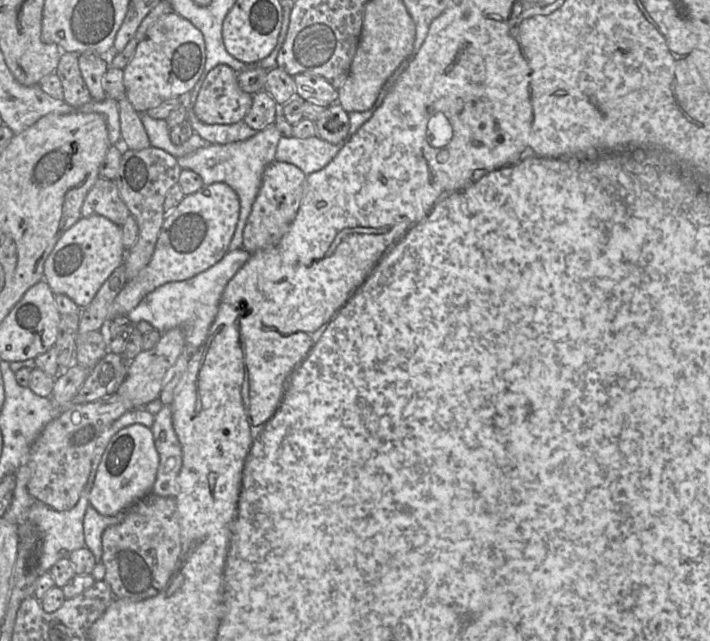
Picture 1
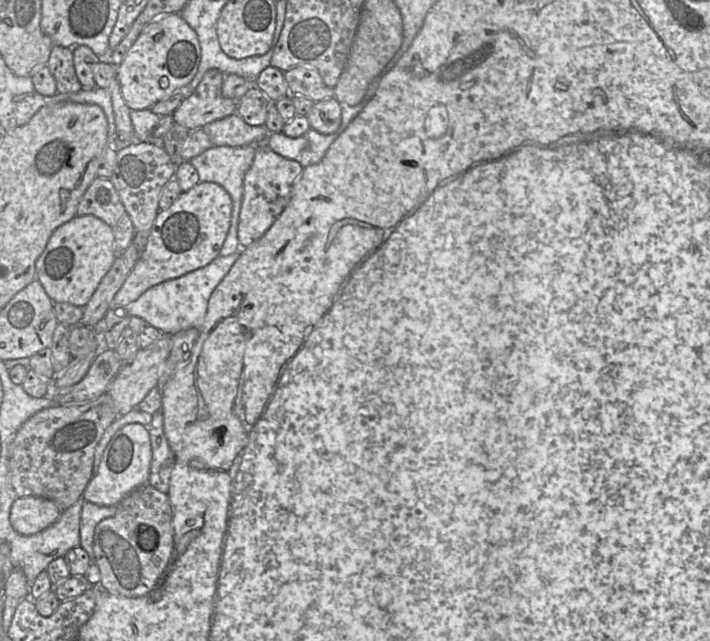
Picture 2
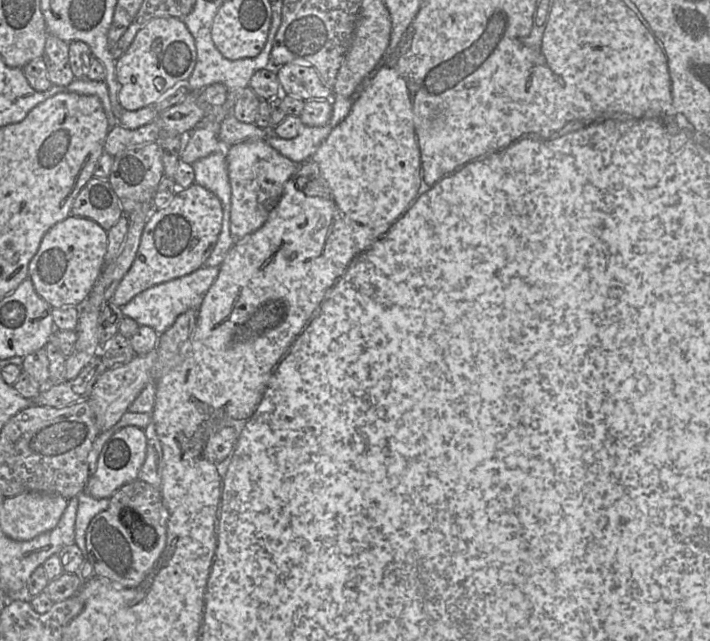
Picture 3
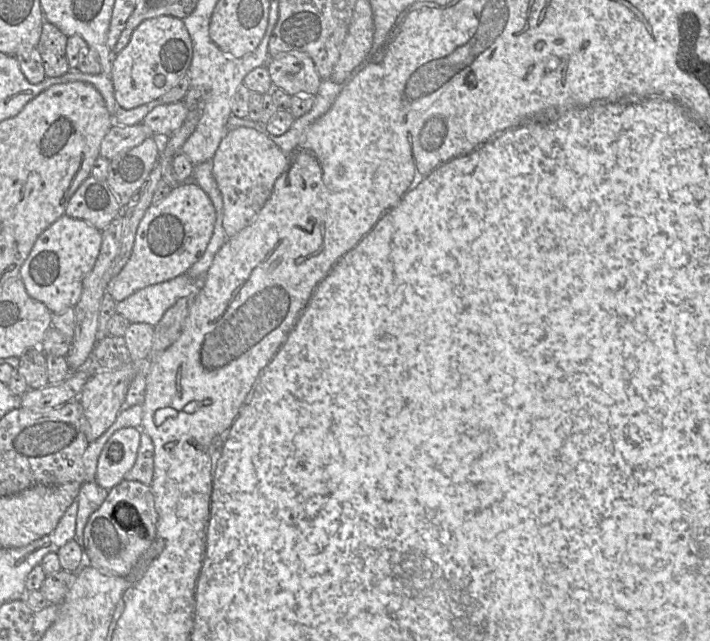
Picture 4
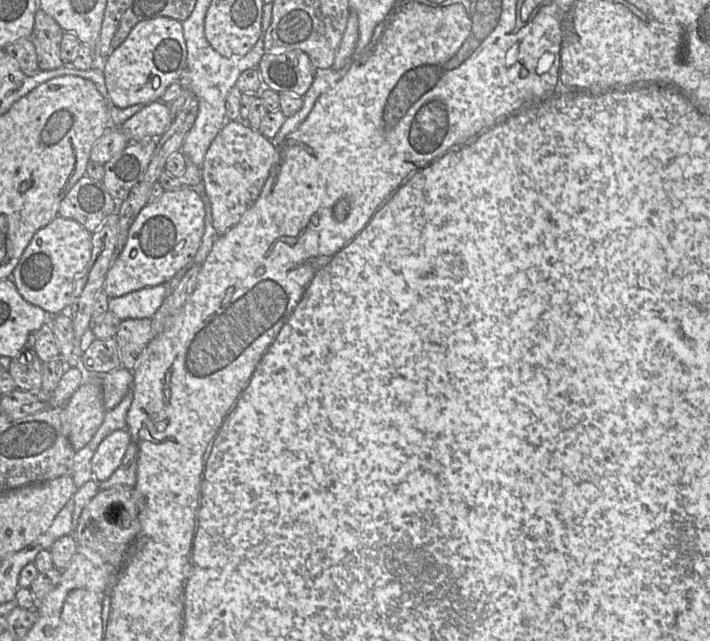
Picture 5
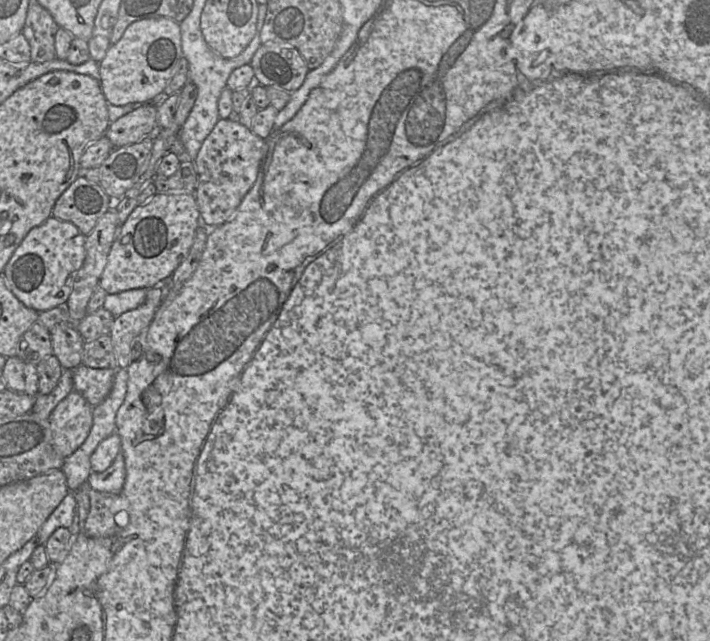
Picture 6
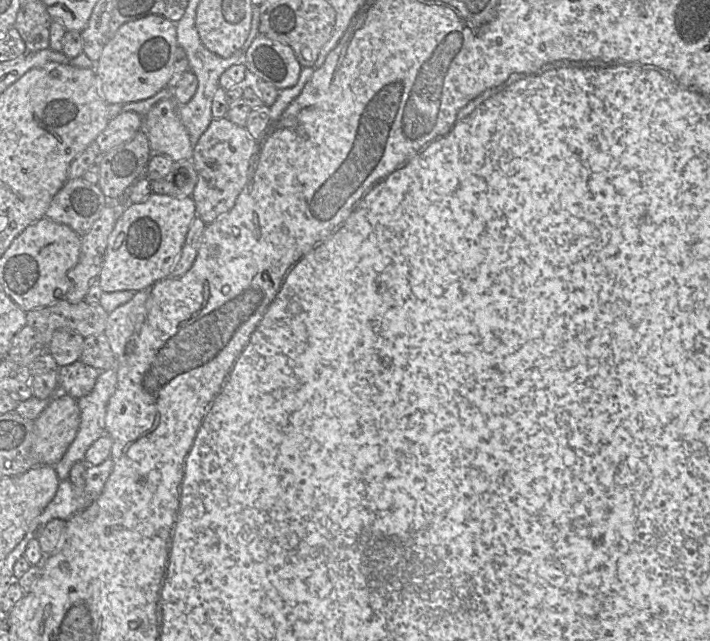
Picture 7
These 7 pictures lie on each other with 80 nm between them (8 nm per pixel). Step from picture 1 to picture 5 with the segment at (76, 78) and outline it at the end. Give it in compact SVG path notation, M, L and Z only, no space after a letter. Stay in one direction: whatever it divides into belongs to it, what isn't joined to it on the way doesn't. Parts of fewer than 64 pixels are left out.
M37 8L29 39L35 48L40 70L54 70L64 65L60 58L63 33L64 31L52 17Z

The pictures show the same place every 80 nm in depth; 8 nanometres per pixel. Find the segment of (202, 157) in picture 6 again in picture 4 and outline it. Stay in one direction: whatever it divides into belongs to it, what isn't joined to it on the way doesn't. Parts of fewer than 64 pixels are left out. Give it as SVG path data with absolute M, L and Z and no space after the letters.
M249 127L228 129L211 159L223 197L223 228L228 238L250 225L271 196L276 180L288 165L284 153L266 132Z

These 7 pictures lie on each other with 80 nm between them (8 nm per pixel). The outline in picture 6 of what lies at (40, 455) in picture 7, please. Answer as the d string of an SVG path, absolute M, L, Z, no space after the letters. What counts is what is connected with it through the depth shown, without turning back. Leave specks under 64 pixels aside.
M71 391L48 417L54 450L63 458L86 440L93 423L93 406L77 391Z

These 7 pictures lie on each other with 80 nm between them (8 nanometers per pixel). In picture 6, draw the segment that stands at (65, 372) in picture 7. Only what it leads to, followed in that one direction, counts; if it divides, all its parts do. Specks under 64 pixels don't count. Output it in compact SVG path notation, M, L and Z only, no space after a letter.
M80 364L72 369L73 390L79 392L92 406L96 406L109 395L116 370Z

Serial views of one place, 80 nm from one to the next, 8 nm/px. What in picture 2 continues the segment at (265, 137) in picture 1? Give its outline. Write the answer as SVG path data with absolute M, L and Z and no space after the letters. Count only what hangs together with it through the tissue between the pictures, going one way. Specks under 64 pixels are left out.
M264 144L248 145L243 147L229 147L229 146L214 145L211 148L204 151L203 153L199 154L198 156L195 156L189 161L193 165L193 167L197 170L200 182L213 182L221 185L230 194L233 201L233 210L232 210L229 232L220 250L219 256L222 256L222 257L229 256L233 253L240 252L240 250L242 249L238 239L238 223L239 223L239 215L240 215L240 209L241 209L242 198L243 198L244 176L247 170L250 168L253 162L255 153L257 151L257 148L260 145L264 145Z

